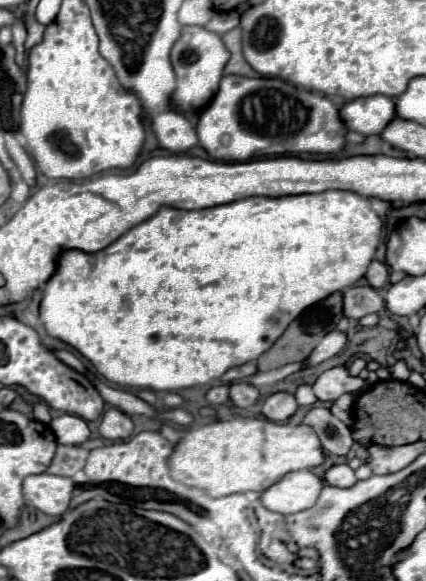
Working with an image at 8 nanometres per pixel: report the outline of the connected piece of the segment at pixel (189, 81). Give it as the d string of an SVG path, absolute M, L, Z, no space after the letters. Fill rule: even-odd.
M184 27L180 39L172 47L170 59L176 71L176 89L170 97L172 105L176 105L182 113L196 113L206 107L216 95L216 87L220 85L230 53L218 33L212 33L204 27Z

